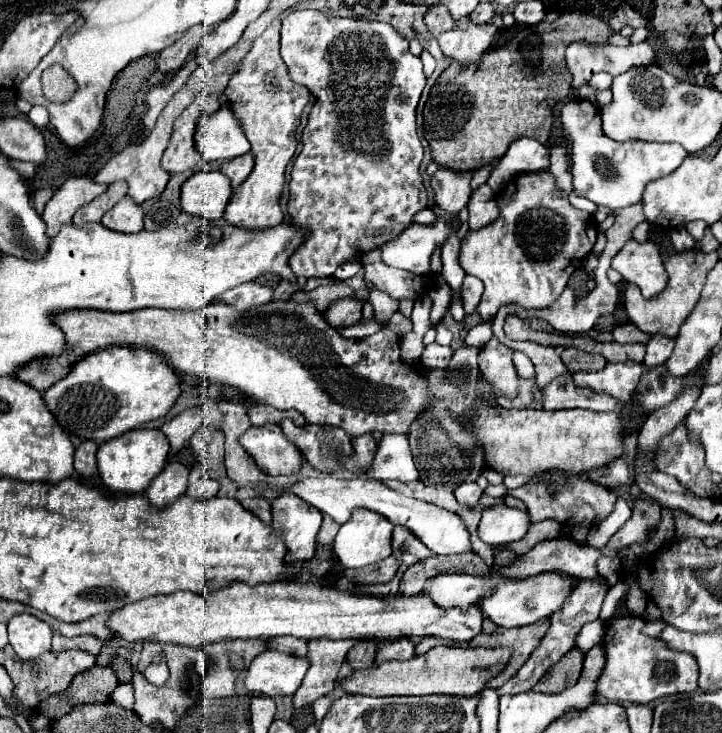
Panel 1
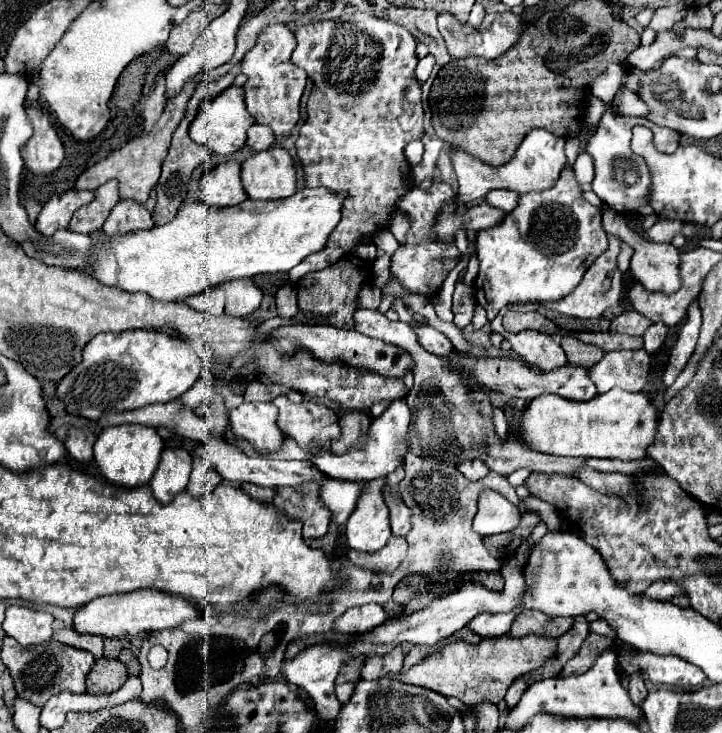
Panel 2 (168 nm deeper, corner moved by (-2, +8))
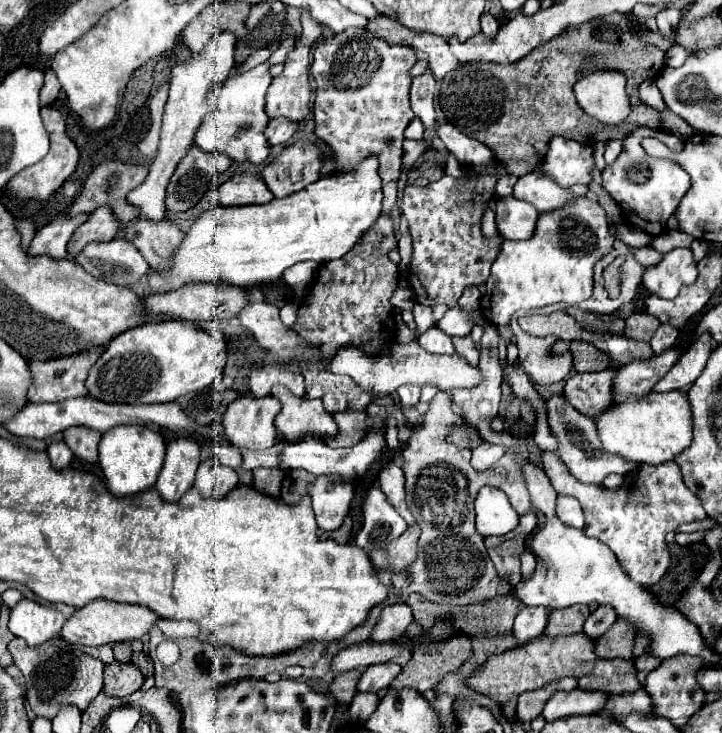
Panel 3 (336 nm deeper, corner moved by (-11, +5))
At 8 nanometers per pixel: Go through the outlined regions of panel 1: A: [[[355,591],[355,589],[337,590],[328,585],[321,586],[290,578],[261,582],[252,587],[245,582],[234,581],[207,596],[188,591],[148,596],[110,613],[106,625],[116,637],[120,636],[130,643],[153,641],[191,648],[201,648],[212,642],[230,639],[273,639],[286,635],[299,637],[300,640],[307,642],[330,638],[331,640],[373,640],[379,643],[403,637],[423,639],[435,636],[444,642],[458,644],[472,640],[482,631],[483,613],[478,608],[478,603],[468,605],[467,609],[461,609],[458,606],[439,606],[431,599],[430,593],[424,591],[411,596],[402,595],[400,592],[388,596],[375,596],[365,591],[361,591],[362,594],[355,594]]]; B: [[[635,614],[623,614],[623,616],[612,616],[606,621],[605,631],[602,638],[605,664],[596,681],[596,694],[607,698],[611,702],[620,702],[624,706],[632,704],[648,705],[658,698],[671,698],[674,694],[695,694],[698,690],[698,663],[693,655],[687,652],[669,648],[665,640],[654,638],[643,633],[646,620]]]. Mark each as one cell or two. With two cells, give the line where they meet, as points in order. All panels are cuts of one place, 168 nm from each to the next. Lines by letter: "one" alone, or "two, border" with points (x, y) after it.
A: one
B: one

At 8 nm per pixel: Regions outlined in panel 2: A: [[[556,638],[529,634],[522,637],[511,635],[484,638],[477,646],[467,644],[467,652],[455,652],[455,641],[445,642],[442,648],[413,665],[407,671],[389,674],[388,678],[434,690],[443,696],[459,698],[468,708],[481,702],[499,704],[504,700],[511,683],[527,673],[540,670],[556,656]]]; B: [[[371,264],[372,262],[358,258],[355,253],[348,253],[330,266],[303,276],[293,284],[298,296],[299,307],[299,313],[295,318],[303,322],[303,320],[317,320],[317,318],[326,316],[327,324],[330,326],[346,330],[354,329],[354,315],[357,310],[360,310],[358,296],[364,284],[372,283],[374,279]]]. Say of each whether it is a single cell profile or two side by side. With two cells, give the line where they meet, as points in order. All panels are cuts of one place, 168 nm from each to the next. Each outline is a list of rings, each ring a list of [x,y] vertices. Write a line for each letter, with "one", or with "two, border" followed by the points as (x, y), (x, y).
A: one
B: one

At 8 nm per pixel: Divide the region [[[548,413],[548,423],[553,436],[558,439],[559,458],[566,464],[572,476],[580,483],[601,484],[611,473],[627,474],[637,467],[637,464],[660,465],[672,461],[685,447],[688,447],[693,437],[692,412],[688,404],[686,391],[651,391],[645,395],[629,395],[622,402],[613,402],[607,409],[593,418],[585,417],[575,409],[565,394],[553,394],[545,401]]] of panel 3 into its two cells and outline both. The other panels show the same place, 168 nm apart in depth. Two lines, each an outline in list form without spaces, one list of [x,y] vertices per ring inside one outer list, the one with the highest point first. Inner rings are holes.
[[[651,391],[645,395],[629,395],[622,402],[613,402],[593,417],[601,447],[608,454],[628,462],[660,465],[672,461],[693,437],[692,412],[686,391]]]
[[[553,394],[545,401],[548,413],[548,423],[553,436],[558,439],[559,458],[566,464],[572,476],[580,483],[601,484],[605,477],[611,473],[627,474],[637,467],[636,463],[628,462],[616,455],[608,454],[601,447],[601,442],[596,434],[593,418],[585,417],[575,409],[565,394]]]

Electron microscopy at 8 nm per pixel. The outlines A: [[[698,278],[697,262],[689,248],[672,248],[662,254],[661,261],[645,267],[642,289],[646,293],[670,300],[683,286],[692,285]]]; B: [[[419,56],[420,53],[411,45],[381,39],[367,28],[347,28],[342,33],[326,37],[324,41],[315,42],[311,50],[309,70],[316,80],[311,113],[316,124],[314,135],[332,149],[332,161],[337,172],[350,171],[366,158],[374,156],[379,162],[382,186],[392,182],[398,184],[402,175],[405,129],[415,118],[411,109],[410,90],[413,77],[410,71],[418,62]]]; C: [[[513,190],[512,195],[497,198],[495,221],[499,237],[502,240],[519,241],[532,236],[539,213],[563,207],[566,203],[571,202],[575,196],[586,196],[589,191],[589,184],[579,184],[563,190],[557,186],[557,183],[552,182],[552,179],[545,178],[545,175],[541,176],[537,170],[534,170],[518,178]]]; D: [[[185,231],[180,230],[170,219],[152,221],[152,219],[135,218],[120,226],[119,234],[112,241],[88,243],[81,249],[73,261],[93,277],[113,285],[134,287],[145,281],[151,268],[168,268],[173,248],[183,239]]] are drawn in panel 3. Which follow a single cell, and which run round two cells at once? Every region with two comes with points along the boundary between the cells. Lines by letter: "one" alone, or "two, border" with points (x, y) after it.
A: one
B: one
C: two, border (512, 195), (520, 200), (529, 202), (539, 212)
D: two, border (118, 237), (127, 240), (151, 267)

